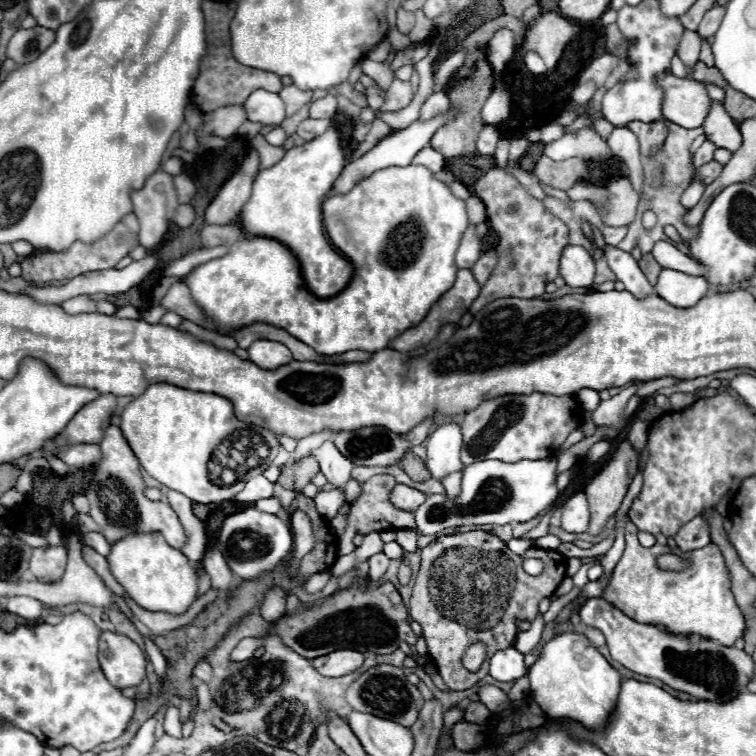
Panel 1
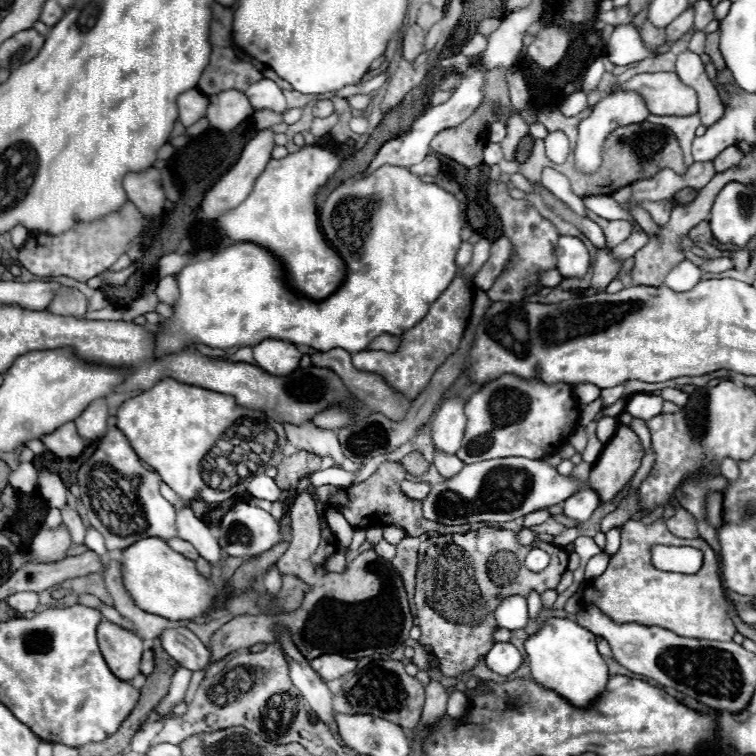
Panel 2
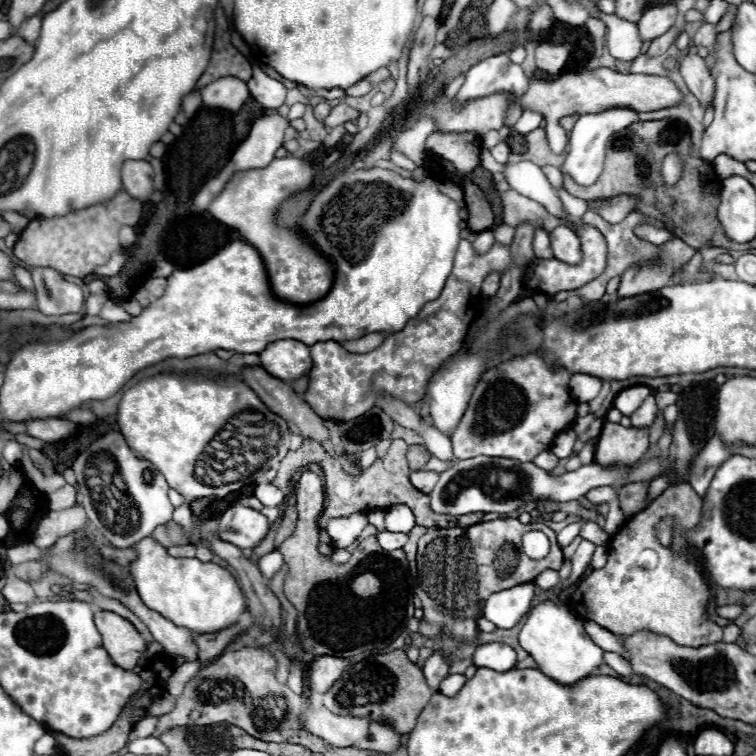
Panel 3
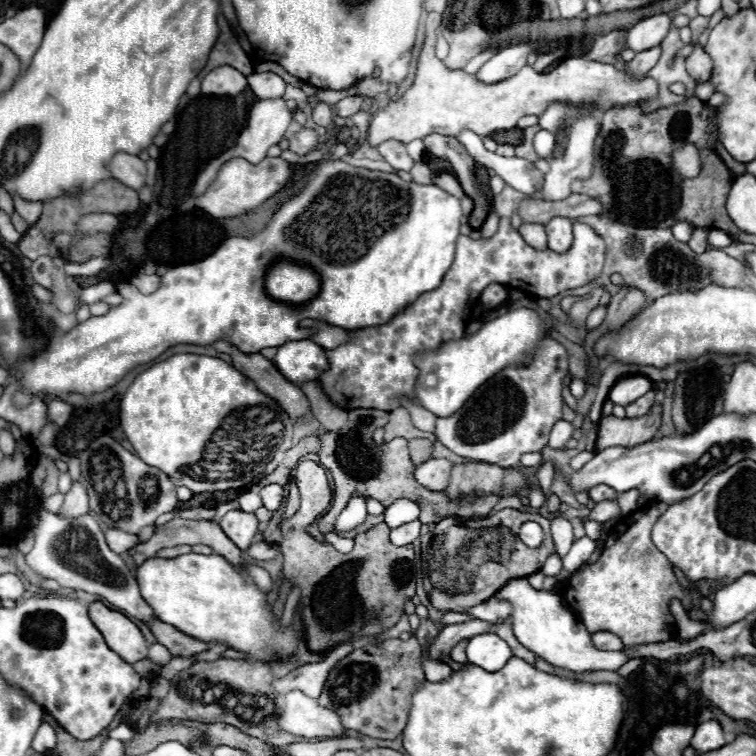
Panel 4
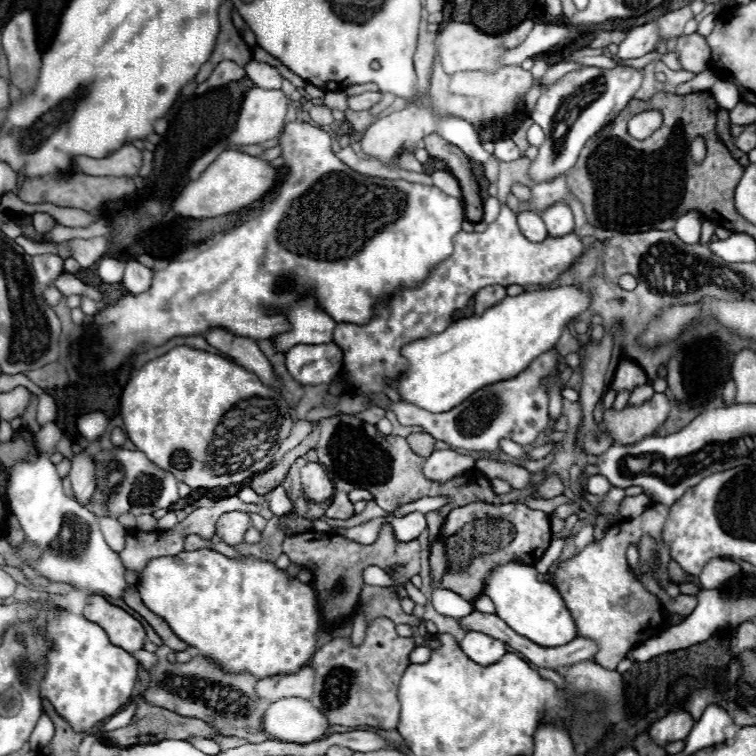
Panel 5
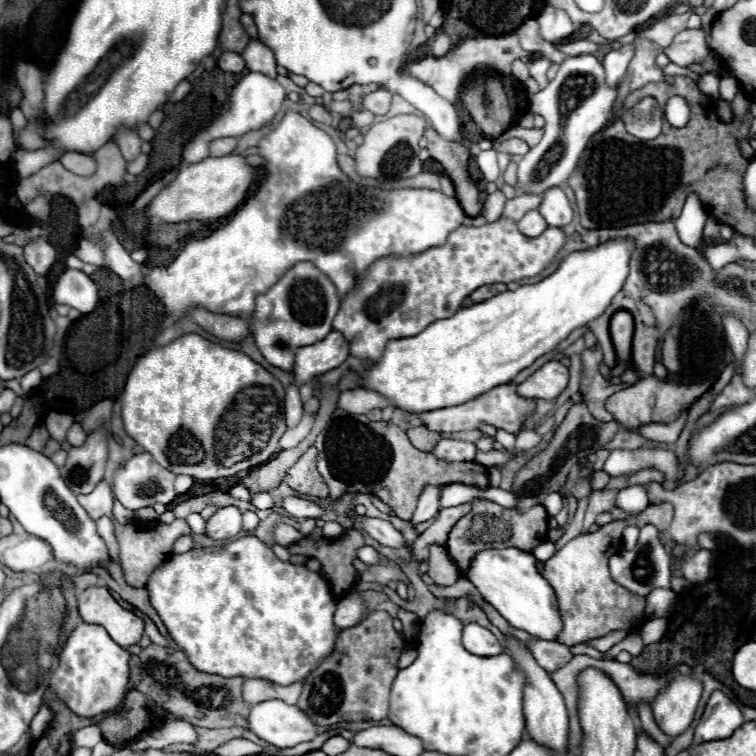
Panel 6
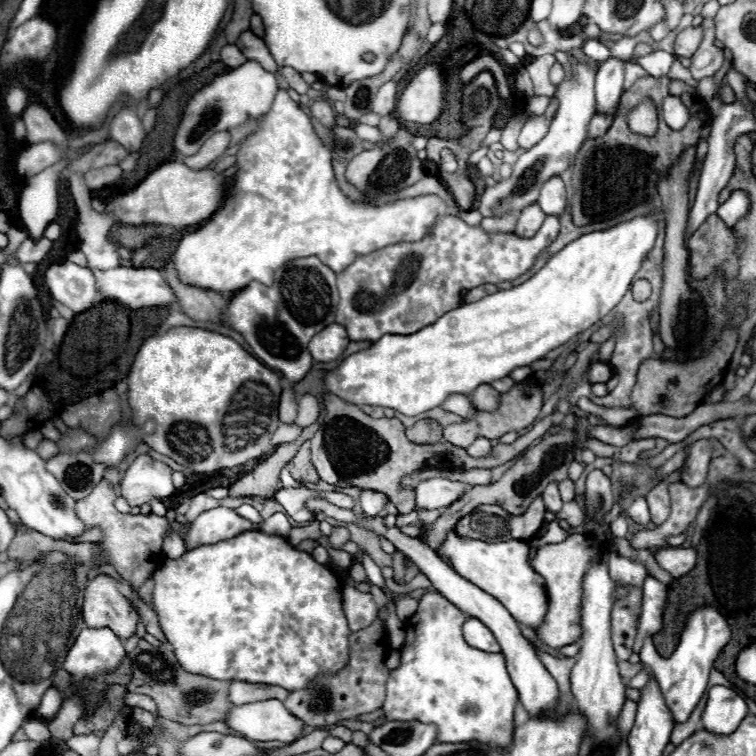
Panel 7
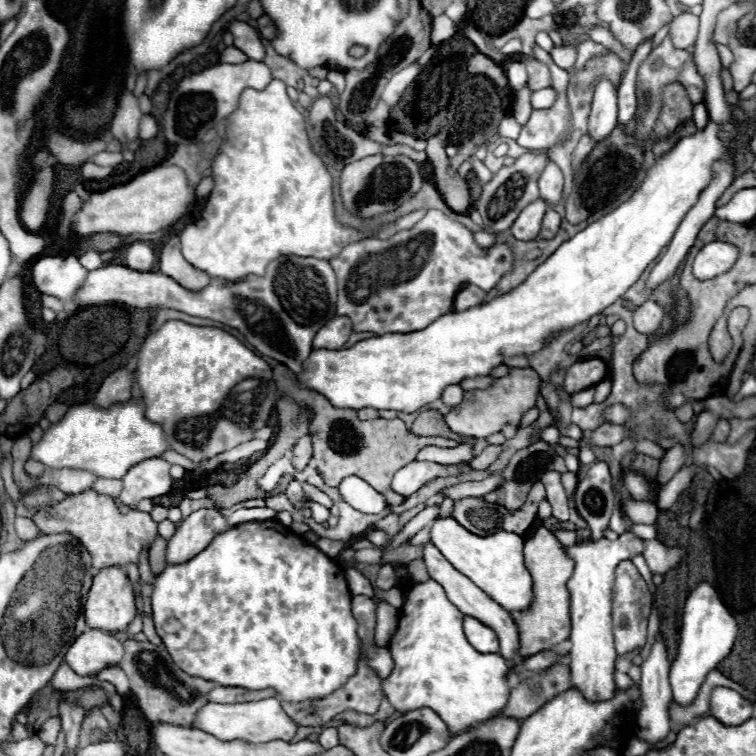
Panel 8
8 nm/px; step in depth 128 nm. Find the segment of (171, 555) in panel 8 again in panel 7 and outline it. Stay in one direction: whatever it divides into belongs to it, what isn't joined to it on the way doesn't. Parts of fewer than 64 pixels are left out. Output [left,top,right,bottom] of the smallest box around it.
[184,506,258,550]

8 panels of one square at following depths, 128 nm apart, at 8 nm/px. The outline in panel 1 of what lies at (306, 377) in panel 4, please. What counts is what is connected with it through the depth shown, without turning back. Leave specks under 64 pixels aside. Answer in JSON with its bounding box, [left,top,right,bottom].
[248,340,292,370]

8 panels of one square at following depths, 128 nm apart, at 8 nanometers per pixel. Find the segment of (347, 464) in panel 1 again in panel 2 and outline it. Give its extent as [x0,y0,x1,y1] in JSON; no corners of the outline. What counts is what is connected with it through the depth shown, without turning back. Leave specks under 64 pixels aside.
[284,422,342,468]

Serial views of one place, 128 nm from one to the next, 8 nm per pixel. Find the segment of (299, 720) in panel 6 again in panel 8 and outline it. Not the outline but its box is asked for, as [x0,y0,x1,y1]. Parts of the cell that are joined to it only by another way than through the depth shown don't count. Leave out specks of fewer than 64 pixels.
[190,698,298,744]

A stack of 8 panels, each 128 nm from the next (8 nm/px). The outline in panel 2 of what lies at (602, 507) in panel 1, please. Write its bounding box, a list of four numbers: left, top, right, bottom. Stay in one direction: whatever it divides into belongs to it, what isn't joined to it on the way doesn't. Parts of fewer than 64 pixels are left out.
[588,424,644,502]

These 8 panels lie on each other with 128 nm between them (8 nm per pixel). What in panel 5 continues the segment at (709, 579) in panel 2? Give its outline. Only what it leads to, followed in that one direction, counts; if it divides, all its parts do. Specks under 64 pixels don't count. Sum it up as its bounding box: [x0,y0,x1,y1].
[552,504,670,670]

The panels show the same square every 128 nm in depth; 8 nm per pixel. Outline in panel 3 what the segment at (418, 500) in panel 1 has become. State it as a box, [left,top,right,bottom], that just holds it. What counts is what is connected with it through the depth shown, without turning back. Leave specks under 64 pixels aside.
[410,470,440,494]

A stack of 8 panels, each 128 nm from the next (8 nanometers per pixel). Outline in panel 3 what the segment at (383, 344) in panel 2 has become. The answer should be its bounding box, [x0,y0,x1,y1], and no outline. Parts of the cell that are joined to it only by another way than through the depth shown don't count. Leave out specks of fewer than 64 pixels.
[340,332,384,354]

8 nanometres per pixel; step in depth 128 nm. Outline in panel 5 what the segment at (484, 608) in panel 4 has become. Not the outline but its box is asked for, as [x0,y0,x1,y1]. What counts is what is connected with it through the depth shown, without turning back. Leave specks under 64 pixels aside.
[432,588,474,620]

